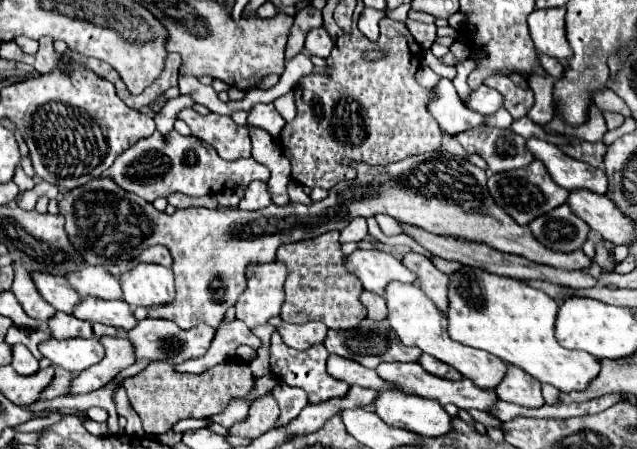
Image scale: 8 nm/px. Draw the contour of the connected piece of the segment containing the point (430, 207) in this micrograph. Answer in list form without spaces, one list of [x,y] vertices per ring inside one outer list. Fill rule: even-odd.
[[[431,152],[431,154],[419,154],[419,156],[409,156],[399,162],[393,162],[391,166],[377,166],[371,168],[369,172],[359,172],[355,180],[345,180],[339,182],[335,188],[329,190],[329,196],[325,200],[313,202],[311,206],[305,204],[295,204],[291,202],[285,208],[279,206],[267,206],[257,212],[245,212],[241,208],[185,208],[185,210],[175,210],[175,214],[165,214],[159,212],[151,202],[139,198],[137,194],[131,194],[115,184],[113,178],[97,178],[91,180],[85,186],[73,188],[63,194],[59,200],[59,214],[65,216],[65,230],[67,236],[71,238],[71,244],[75,250],[79,250],[81,258],[85,264],[117,264],[117,266],[127,266],[131,260],[135,260],[145,248],[163,244],[171,250],[173,254],[173,264],[175,264],[175,302],[169,302],[167,306],[159,306],[159,318],[173,320],[179,328],[193,328],[197,324],[207,324],[207,326],[219,326],[225,310],[233,306],[239,300],[239,294],[245,290],[245,266],[249,262],[271,262],[275,260],[275,252],[281,244],[287,242],[297,242],[303,238],[315,238],[323,232],[329,230],[343,230],[353,218],[363,216],[375,216],[375,214],[387,214],[395,220],[419,226],[427,232],[433,234],[451,234],[459,236],[465,240],[475,240],[475,242],[485,242],[495,250],[509,252],[523,256],[527,260],[563,268],[563,270],[579,270],[591,266],[591,260],[583,254],[583,250],[575,252],[555,252],[545,246],[541,246],[531,230],[527,226],[519,226],[503,208],[499,208],[493,198],[487,192],[487,174],[485,170],[473,166],[467,162],[463,156],[453,156],[447,152]]]

